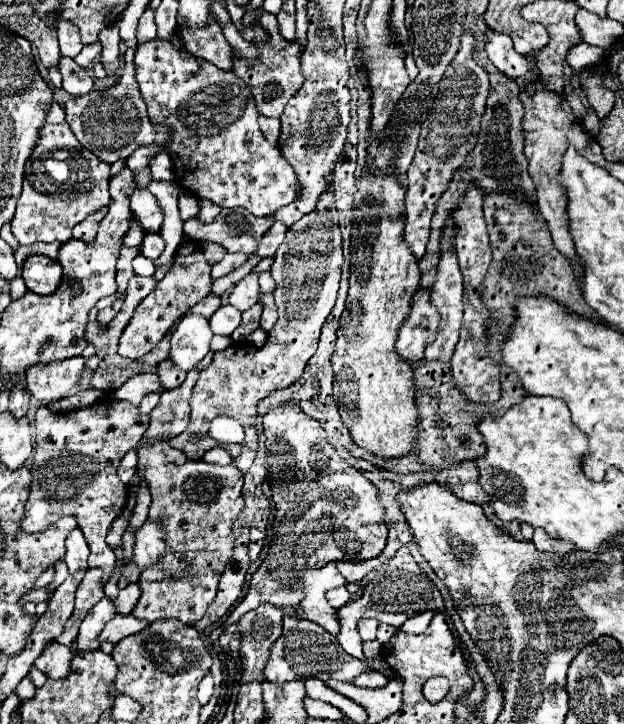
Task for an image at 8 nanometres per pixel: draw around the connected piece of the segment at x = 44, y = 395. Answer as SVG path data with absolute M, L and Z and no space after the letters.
M74 357L54 365L32 365L26 369L28 391L40 403L50 403L68 395L78 385L84 361L84 357Z

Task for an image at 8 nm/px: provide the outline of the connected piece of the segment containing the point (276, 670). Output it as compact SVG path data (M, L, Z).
M284 619L282 637L274 643L274 649L264 673L266 673L266 681L282 685L288 681L298 681L298 679L306 681L310 677L318 677L322 681L330 681L330 679L352 681L364 671L372 671L372 669L366 663L360 663L358 659L344 653L336 637L332 633L326 633L326 629L322 629L320 625L314 625L302 619Z

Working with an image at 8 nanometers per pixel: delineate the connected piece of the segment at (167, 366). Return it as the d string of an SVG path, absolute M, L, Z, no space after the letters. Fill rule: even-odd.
M166 359L160 363L158 367L158 377L160 377L160 383L164 389L176 389L182 385L182 381L186 379L186 373L184 371L178 371L172 363L172 359Z

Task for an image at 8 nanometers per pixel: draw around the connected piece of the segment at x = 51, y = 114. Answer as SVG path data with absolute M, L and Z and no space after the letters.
M56 101L50 103L50 109L46 113L46 121L48 123L62 123L64 121L64 111L62 111L62 107Z

